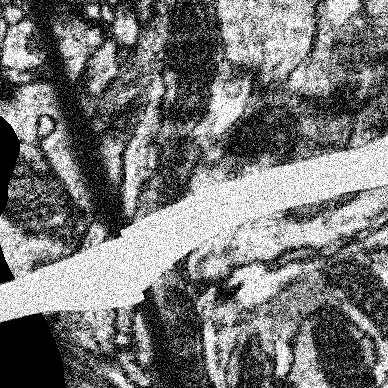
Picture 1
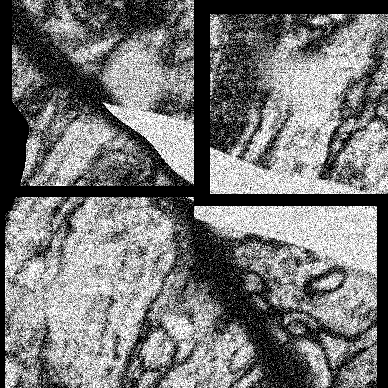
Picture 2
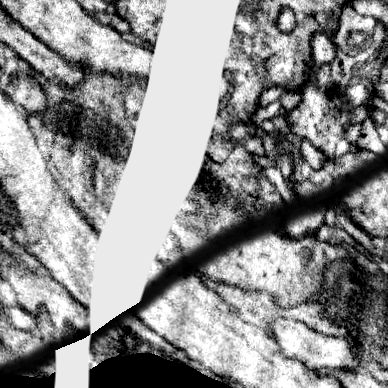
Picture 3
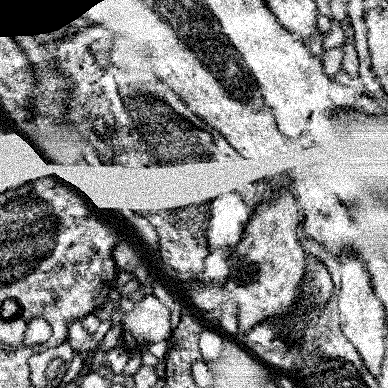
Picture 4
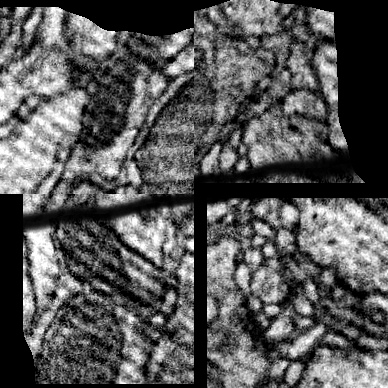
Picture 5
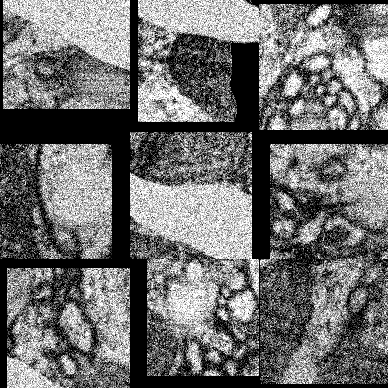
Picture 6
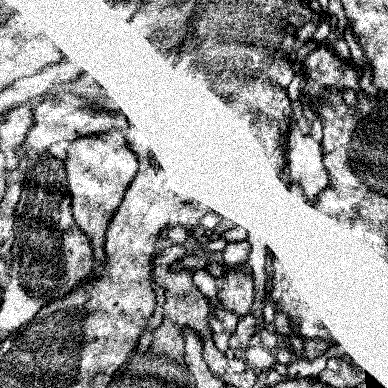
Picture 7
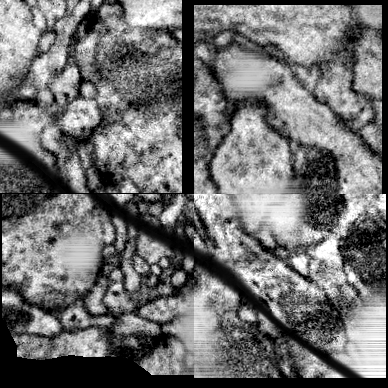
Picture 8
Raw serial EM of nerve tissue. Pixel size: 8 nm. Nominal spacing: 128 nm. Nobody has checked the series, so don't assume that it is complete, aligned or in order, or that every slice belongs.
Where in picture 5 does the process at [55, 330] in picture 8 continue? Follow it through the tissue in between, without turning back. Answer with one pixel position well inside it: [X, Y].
[384, 316]

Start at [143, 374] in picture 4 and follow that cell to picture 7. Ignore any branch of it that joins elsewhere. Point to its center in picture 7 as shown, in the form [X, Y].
[246, 330]

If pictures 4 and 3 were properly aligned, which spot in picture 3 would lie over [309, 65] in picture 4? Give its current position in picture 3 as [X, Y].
[22, 301]

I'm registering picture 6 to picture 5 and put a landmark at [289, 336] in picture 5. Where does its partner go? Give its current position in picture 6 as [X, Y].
[243, 329]

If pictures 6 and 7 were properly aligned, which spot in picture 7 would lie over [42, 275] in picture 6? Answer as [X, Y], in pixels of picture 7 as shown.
[315, 24]

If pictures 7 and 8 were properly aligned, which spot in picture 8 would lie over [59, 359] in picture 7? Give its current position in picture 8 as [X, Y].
[293, 320]

